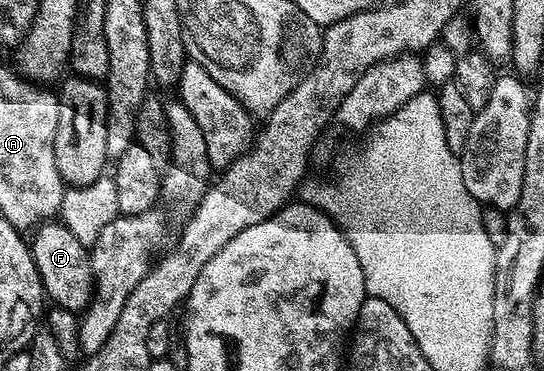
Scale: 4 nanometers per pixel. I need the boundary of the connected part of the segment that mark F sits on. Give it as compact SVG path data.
M53 218L36 224L30 236L32 257L38 266L44 295L57 308L81 313L92 298L92 257L90 248L71 233L59 219Z

